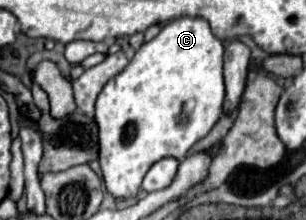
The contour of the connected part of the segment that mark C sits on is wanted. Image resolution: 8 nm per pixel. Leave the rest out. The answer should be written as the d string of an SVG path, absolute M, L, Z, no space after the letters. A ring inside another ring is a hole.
M181 17L169 21L153 41L143 43L135 51L135 57L129 61L129 65L117 77L113 77L99 93L95 105L95 121L99 125L99 163L103 169L103 181L107 191L115 199L137 197L141 181L149 167L165 157L183 159L185 153L199 139L203 139L221 119L223 103L223 43L211 33L207 21L203 21L201 17ZM189 99L195 99L195 109L187 113L185 121L181 121L181 107Z

